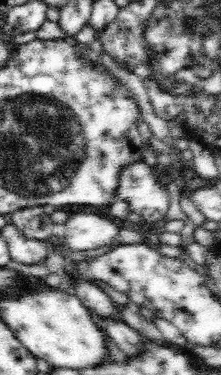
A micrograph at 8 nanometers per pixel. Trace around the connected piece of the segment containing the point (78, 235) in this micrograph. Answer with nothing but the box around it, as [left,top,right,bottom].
[63,215,121,251]

